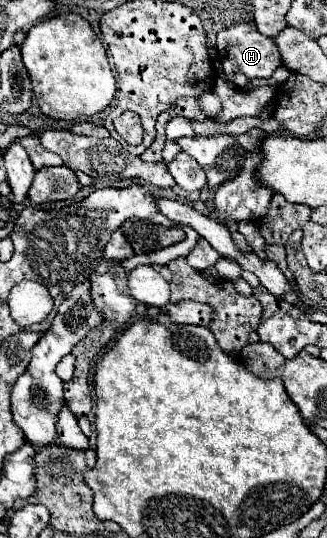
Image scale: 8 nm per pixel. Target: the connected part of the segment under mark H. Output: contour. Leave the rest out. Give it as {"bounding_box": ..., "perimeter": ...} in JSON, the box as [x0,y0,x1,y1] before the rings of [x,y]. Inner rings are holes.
{"bounding_box":[216,23,282,89],"perimeter":[[[240,23],[234,27],[222,29],[218,33],[216,49],[220,55],[220,63],[224,67],[226,79],[232,85],[236,85],[238,89],[246,89],[252,79],[270,77],[282,65],[282,63],[278,63],[278,49],[274,47],[274,41],[270,37],[262,35],[254,23]],[[224,49],[226,49],[226,57],[224,57]]]}

